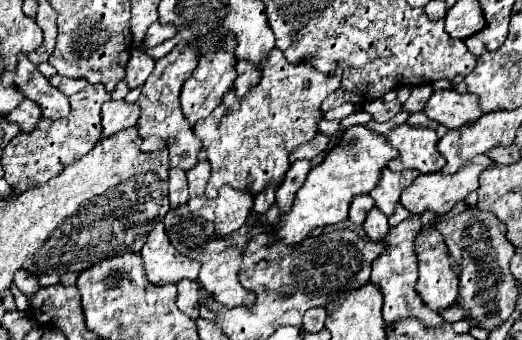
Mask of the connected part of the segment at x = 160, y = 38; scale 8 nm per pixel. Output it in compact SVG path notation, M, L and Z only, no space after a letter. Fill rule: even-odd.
M154 22L154 24L148 28L148 34L146 34L146 48L158 46L158 44L162 44L162 42L168 40L168 38L174 38L174 28L170 28L168 24Z

